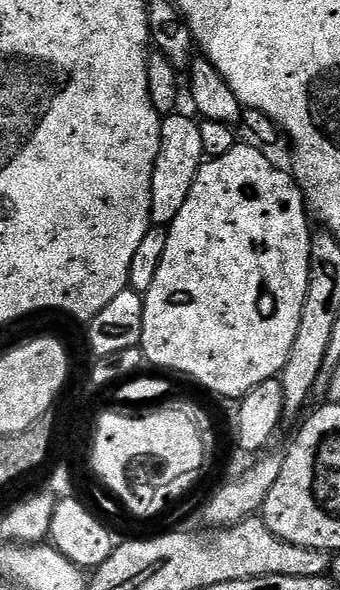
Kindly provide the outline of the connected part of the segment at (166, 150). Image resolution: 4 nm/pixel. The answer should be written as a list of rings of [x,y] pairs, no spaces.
[[[180,115],[165,116],[160,121],[160,149],[154,162],[150,194],[150,214],[153,225],[156,226],[170,225],[174,218],[178,218],[178,210],[186,206],[186,198],[190,198],[190,186],[194,186],[194,178],[206,159],[202,150],[202,130],[199,123],[191,115]]]

